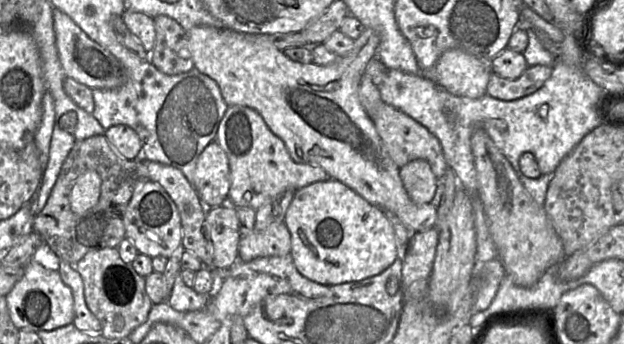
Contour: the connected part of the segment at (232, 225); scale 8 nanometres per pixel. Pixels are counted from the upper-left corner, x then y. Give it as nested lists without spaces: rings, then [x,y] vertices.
[[[227,200],[225,205],[207,208],[205,235],[213,250],[213,267],[229,270],[239,257],[239,220],[236,208]]]

